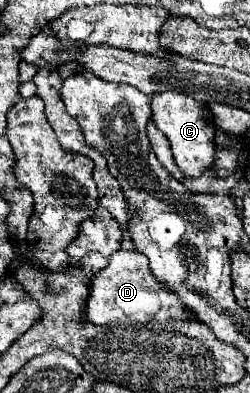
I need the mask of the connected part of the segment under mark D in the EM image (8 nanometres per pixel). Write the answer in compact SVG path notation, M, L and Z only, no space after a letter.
M115 251L115 255L111 255L109 265L93 275L91 293L85 301L83 315L89 323L95 325L107 325L107 323L131 325L131 323L147 323L153 319L181 321L193 317L193 313L177 299L175 293L167 291L161 283L157 283L147 265L147 257L137 251L133 253Z

